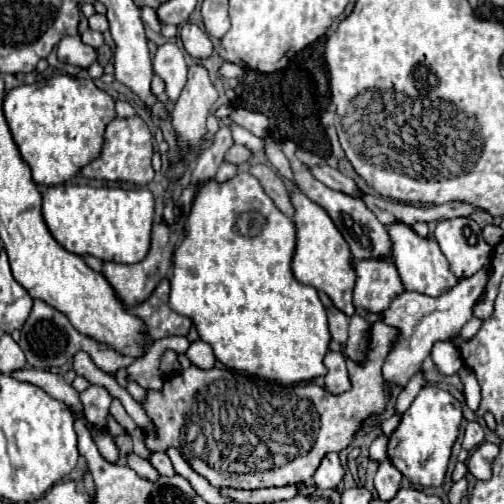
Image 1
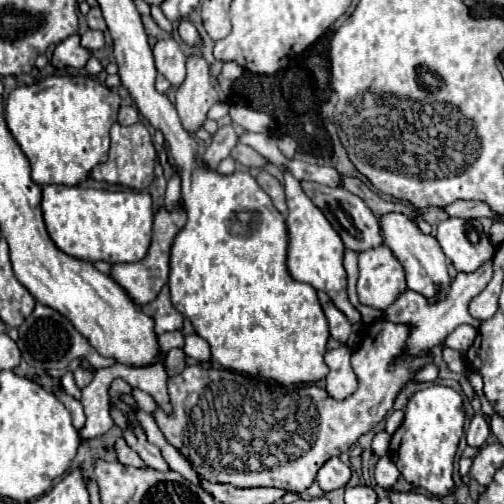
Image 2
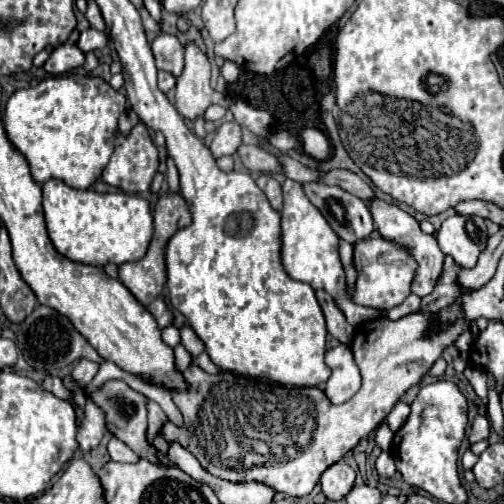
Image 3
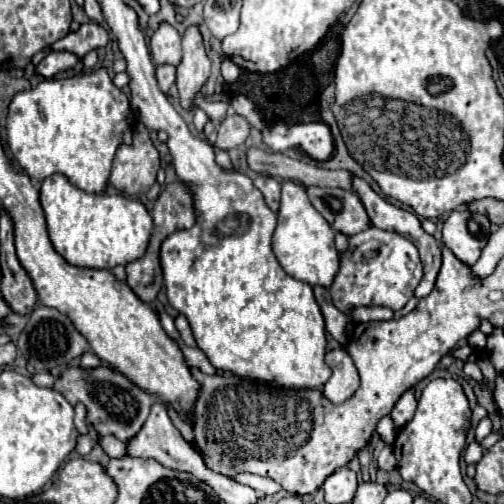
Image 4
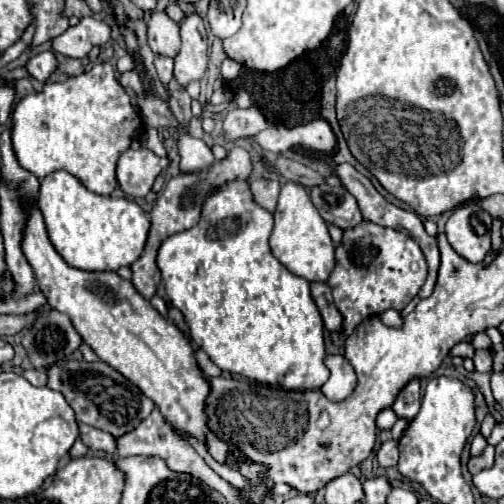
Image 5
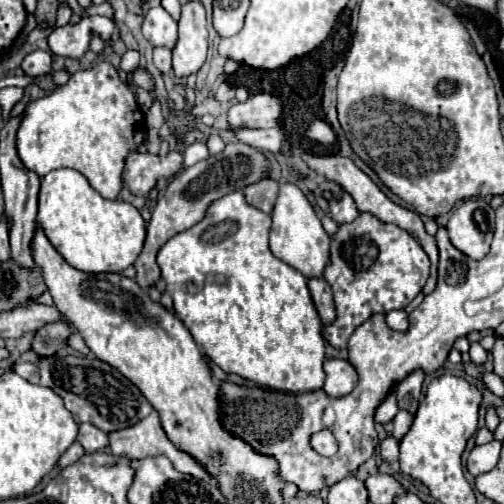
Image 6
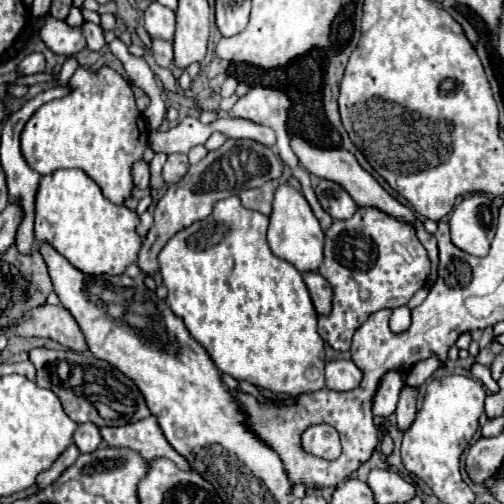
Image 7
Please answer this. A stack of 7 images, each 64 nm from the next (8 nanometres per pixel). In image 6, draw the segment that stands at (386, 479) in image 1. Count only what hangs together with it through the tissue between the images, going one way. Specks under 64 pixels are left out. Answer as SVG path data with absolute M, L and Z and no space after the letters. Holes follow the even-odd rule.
M386 438L380 442L380 454L384 460L396 460L398 458L398 440L396 438Z

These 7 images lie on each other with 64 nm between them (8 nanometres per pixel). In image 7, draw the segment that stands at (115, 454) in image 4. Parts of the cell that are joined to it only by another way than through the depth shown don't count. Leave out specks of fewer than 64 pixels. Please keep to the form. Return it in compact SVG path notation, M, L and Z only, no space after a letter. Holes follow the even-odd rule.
M78 424L74 432L74 444L80 452L94 452L102 442L102 436L96 428L96 424Z

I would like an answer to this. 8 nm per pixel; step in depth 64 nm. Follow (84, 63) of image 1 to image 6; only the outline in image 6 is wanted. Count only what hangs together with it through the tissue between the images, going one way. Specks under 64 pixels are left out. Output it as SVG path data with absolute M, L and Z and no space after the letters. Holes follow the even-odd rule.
M36 50L32 54L28 54L22 62L22 70L28 74L28 76L44 76L50 72L50 64L52 64L52 54L50 52L44 52L44 50Z

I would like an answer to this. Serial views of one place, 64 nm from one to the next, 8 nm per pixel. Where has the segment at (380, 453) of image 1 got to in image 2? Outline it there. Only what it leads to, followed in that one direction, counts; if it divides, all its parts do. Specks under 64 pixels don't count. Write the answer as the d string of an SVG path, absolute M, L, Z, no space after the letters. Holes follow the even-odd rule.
M382 430L382 432L378 432L378 434L374 436L374 440L372 440L372 450L374 450L376 456L384 456L384 454L388 454L390 438L392 438L392 436L390 436L386 430Z

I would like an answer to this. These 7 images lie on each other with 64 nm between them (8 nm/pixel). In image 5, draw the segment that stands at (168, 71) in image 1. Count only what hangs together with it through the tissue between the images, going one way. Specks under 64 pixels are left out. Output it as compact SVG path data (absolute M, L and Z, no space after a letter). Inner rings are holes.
M154 10L148 20L148 44L156 54L164 54L174 58L180 50L180 34L178 24L166 14Z

